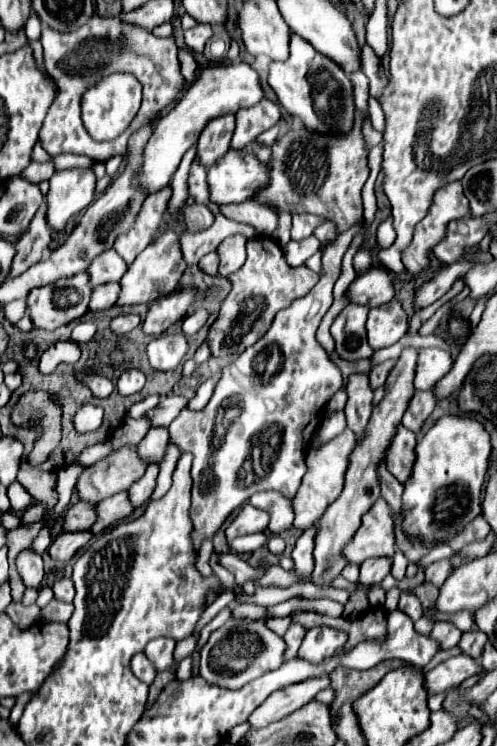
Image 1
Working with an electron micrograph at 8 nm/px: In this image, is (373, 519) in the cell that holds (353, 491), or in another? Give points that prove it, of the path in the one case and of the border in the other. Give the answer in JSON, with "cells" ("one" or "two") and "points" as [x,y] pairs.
{"cells":"two","points":[[349,563],[348,559],[343,555],[343,549],[354,539],[354,534],[361,526],[362,516],[381,497]]}

